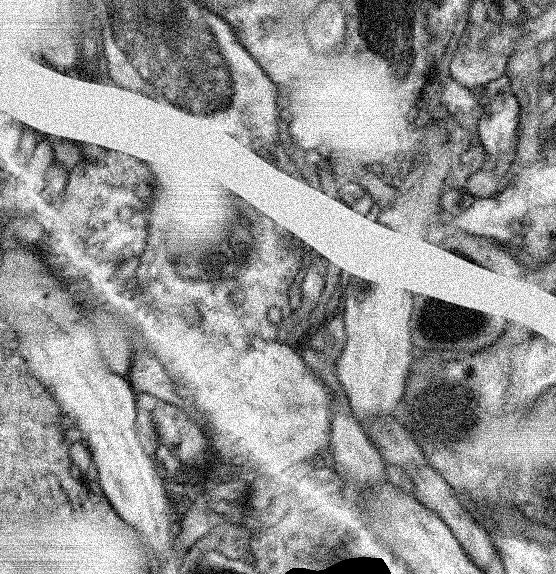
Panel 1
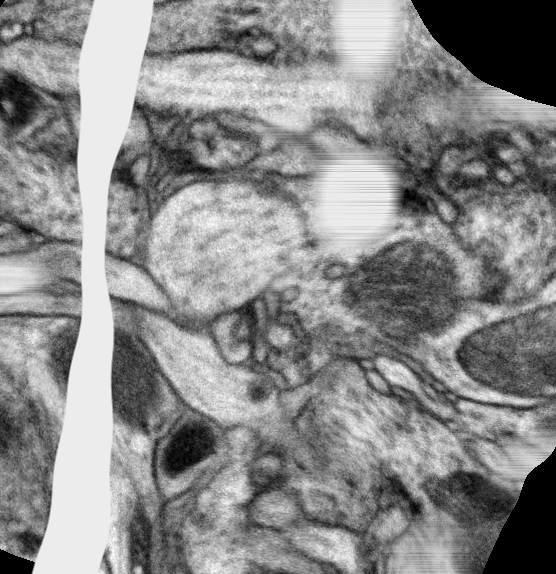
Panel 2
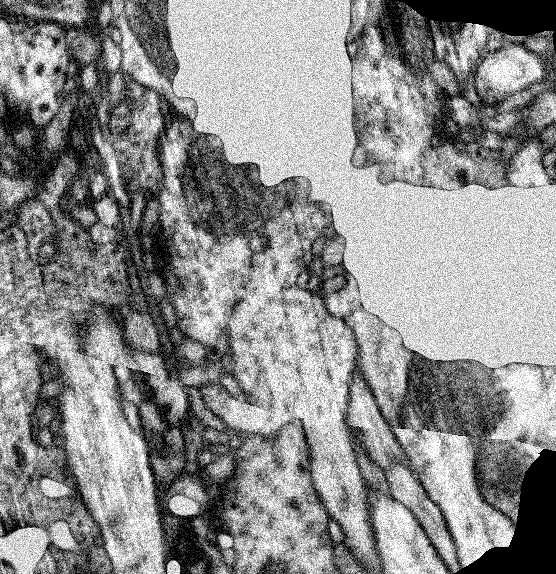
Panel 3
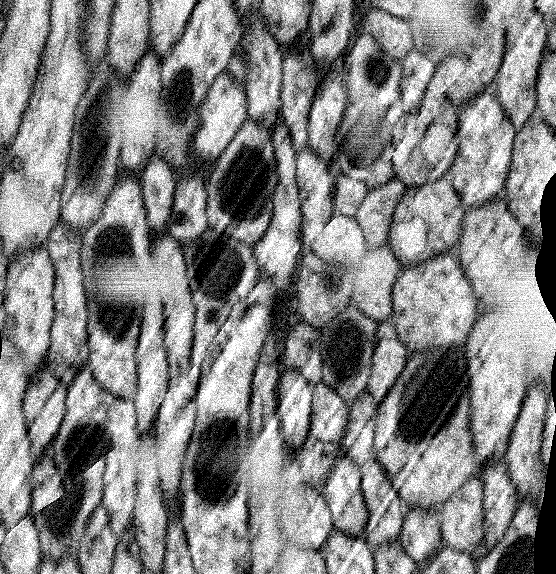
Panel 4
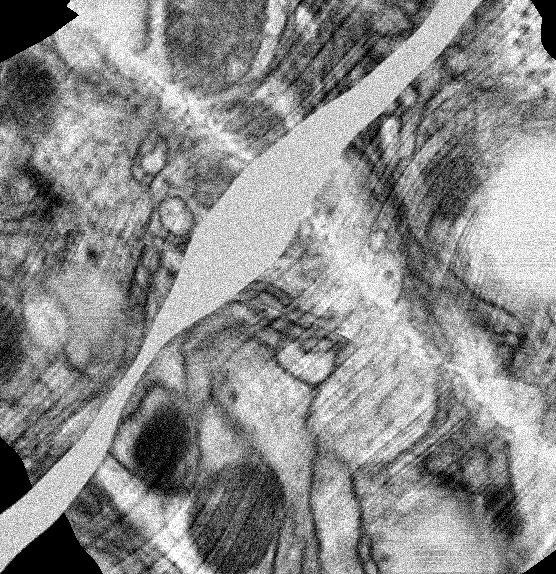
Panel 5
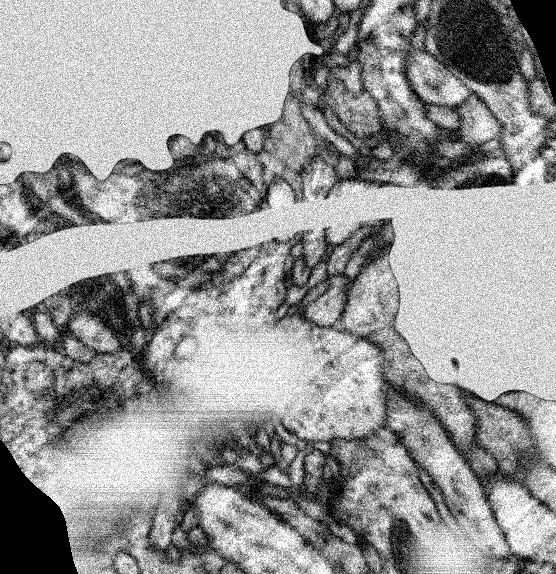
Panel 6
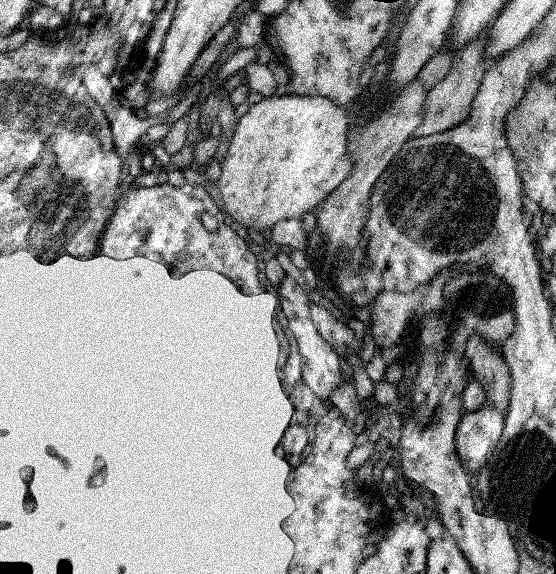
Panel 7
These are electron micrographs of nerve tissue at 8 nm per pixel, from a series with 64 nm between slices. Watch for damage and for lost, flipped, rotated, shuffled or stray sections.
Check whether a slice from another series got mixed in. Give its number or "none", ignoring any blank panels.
4

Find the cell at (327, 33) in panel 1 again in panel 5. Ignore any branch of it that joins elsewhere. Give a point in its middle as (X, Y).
(72, 35)

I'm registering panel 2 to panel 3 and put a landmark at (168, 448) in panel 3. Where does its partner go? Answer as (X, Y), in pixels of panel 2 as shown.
(178, 137)

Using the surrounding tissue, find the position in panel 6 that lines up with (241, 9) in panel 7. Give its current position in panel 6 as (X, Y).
(315, 536)

